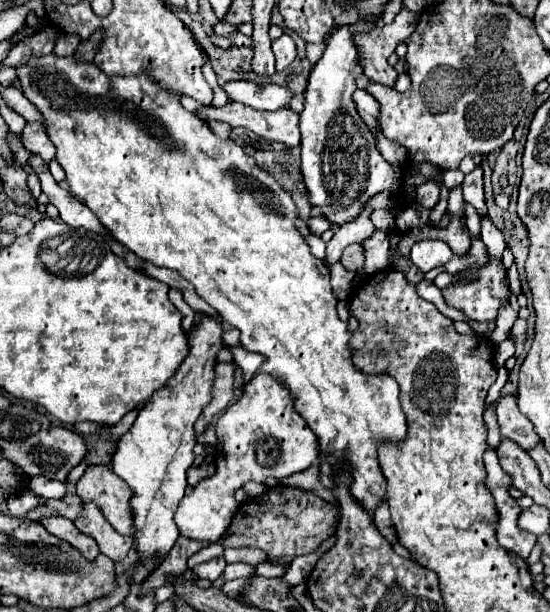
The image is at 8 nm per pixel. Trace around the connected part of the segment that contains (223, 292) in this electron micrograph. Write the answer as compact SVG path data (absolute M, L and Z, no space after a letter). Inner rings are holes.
M54 54L42 56L42 58L32 58L26 66L18 66L16 70L18 70L18 78L20 78L20 84L22 84L24 96L28 96L28 100L44 114L44 126L46 126L46 132L48 132L48 136L52 138L52 142L56 146L56 158L58 158L60 166L66 172L70 192L76 198L84 200L84 204L98 216L102 226L120 244L124 244L128 250L132 250L142 260L150 260L156 266L164 266L164 268L172 268L172 270L180 272L180 276L186 278L196 288L196 292L214 310L218 310L218 314L230 326L240 330L242 346L248 352L258 352L266 358L256 374L266 372L266 374L272 374L272 376L282 376L284 382L290 386L290 390L296 394L296 404L298 404L296 410L308 420L310 428L318 436L318 444L320 444L320 484L326 490L334 492L336 486L338 486L334 472L348 470L352 474L352 482L348 486L348 492L374 518L376 508L386 500L386 478L384 478L380 462L378 462L378 446L390 444L390 442L400 444L406 438L406 430L408 430L406 414L400 408L400 388L398 388L398 382L386 372L384 374L366 374L366 372L362 372L354 366L352 350L348 346L348 340L352 338L352 332L348 330L348 322L338 318L338 312L336 312L338 300L336 300L334 288L330 284L330 268L310 252L310 246L308 246L306 238L298 232L294 222L300 216L298 216L296 204L292 202L290 194L266 170L262 170L256 164L256 160L244 152L244 148L240 148L232 140L218 138L208 128L208 124L204 124L204 120L198 120L192 112L186 112L180 106L178 96L174 96L168 90L160 88L154 80L148 80L146 76L114 76L114 78L110 78L110 76L104 76L104 72L100 72L94 64L80 64L72 56L70 58L58 58ZM330 456L336 460L336 464L328 462Z

